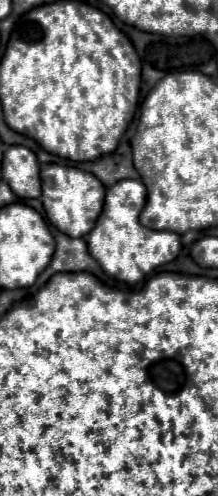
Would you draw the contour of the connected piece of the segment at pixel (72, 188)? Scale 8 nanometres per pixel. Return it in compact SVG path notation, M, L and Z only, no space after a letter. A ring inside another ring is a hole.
M44 165L42 167L42 203L48 221L70 237L86 237L96 225L104 209L106 189L94 173L82 171L72 165Z

